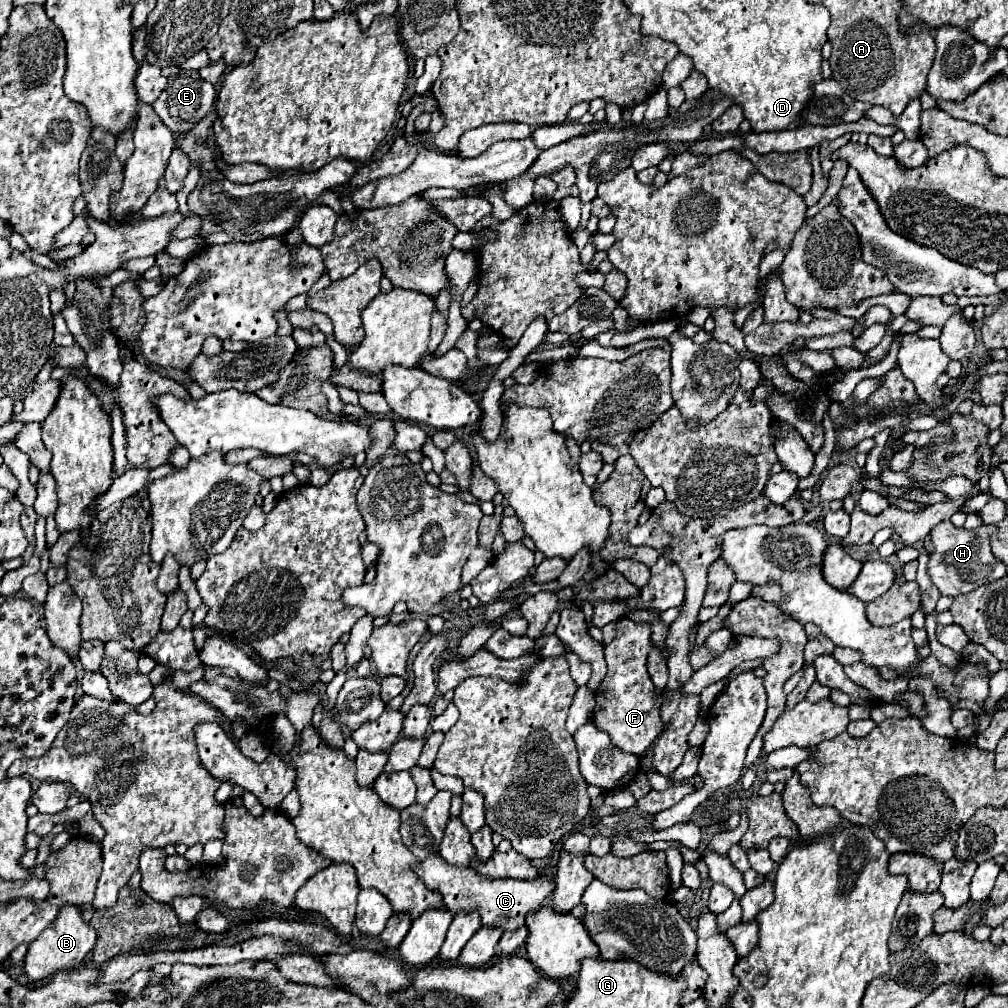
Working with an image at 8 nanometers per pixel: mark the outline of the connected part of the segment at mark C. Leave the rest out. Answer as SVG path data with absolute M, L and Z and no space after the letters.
M431 856L425 862L419 862L415 866L415 874L433 890L439 890L443 894L447 910L453 914L457 912L477 912L481 916L481 926L501 928L501 930L517 930L525 926L527 914L539 910L541 902L551 896L553 892L553 876L545 874L537 880L485 880L481 878L473 868L453 868L451 864L445 864L441 856Z

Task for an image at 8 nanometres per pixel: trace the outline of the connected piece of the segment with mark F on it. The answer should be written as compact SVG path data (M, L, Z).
M623 616L615 624L615 638L605 646L607 674L595 692L595 710L593 722L597 728L609 734L611 742L625 754L643 756L653 740L661 732L661 706L667 700L667 690L661 694L655 692L655 686L647 674L645 658L649 654L651 642L651 624L635 622L629 616Z

